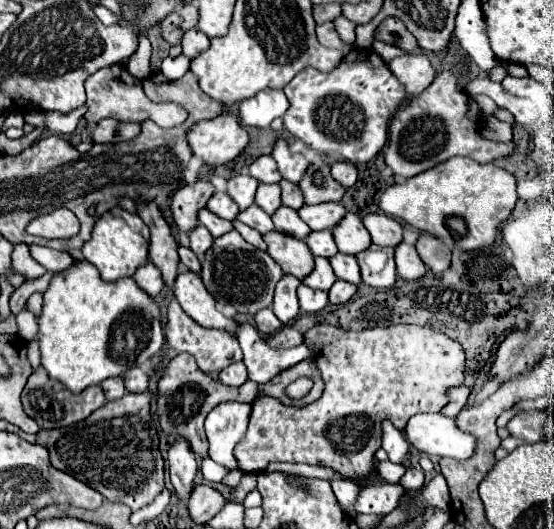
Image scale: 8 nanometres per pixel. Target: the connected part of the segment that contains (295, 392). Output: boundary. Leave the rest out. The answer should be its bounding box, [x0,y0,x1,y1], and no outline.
[287,377,313,399]

